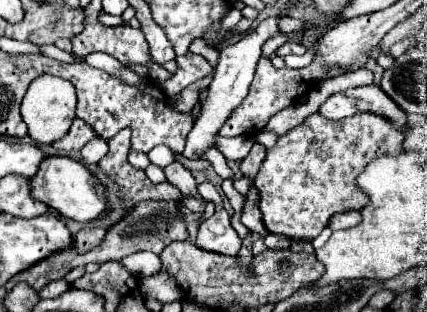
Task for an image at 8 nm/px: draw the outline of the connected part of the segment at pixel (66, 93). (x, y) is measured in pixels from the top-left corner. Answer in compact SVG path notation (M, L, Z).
M40 74L38 78L34 78L22 100L22 120L28 126L28 136L36 144L52 144L58 138L62 138L76 118L74 110L76 110L74 86L68 80L58 78L54 74Z

